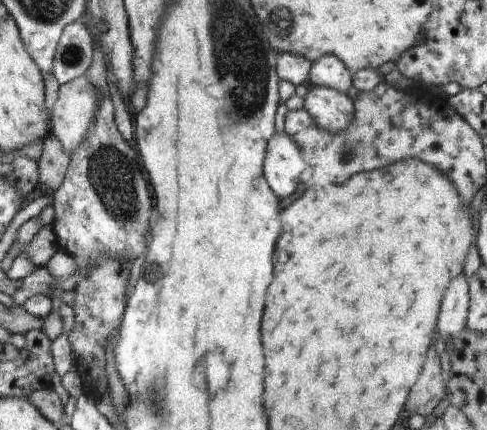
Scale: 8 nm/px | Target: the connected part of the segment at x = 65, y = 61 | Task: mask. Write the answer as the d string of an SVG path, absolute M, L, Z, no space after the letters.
M82 19L66 25L57 45L55 63L51 69L53 77L60 84L66 84L85 76L91 65L93 49L93 39Z

